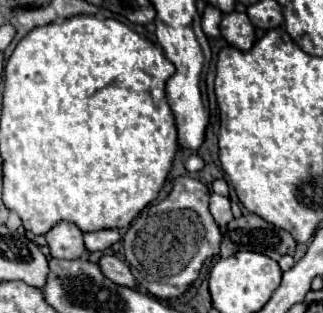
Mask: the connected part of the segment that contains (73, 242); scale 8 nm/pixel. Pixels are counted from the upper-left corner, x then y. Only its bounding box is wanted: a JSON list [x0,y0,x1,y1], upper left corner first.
[45,222,85,258]

